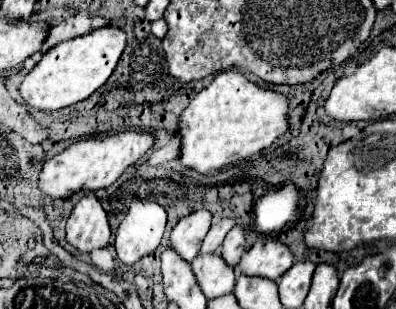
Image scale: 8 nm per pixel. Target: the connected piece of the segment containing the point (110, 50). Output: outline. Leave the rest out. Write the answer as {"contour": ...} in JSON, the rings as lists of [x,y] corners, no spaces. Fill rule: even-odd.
{"contour":[[[104,26],[92,30],[90,34],[62,42],[50,48],[42,56],[42,60],[34,66],[34,70],[24,78],[20,94],[32,108],[38,110],[60,110],[80,100],[86,100],[110,78],[124,48],[126,48],[126,32],[114,26]]]}

